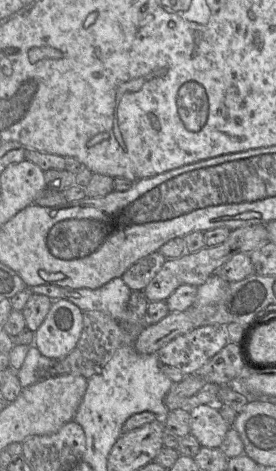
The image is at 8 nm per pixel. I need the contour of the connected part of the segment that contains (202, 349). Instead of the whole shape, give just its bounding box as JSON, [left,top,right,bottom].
[156,325,228,375]

